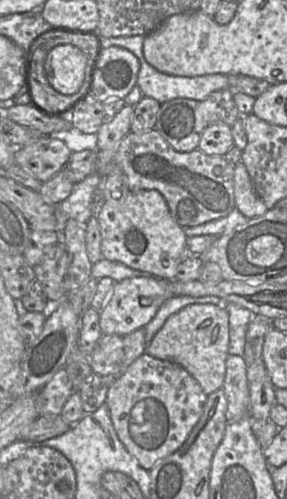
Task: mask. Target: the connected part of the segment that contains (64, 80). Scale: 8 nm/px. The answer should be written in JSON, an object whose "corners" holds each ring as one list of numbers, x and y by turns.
{"corners":[[56,44,47,51,43,70,51,88,65,95,76,93,85,78,86,56,72,44]]}

